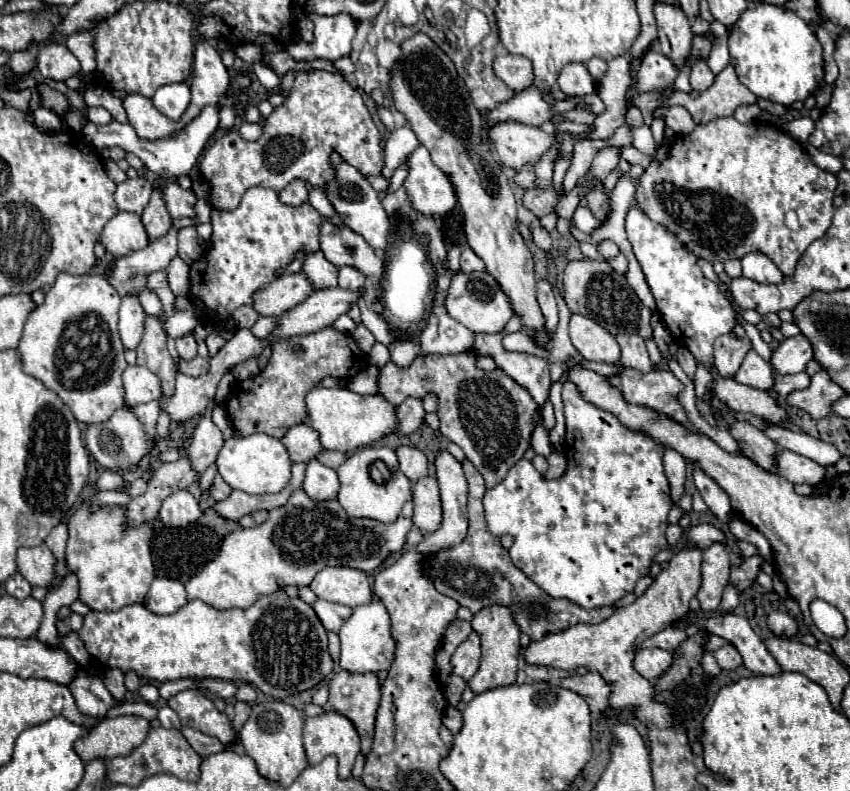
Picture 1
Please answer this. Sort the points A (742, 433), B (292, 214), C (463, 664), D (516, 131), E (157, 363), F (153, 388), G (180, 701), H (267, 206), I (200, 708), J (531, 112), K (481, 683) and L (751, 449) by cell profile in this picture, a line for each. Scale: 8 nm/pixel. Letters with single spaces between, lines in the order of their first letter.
A L
B H
C
D
E
F
G I
J
K

